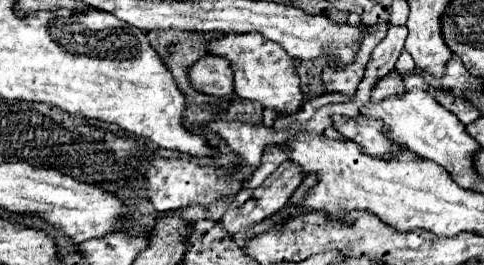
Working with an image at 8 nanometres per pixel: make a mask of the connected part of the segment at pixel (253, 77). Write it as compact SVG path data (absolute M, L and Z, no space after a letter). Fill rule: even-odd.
M225 34L209 46L211 54L227 56L235 72L235 94L247 100L261 102L263 108L275 110L279 116L291 116L301 110L303 92L301 80L295 70L295 60L279 48L279 44L263 38L261 34Z

